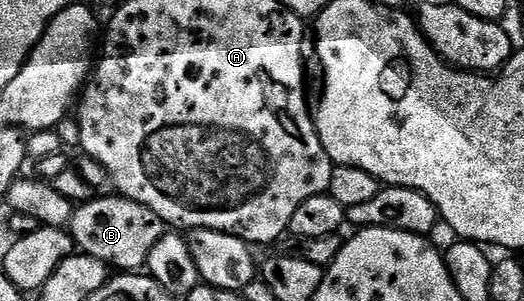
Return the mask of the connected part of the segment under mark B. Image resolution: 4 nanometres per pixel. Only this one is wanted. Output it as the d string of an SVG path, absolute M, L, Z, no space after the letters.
M120 196L80 203L74 209L67 229L80 253L105 263L117 272L140 271L149 261L151 248L155 248L157 241L167 232L165 221L155 216L151 208Z

